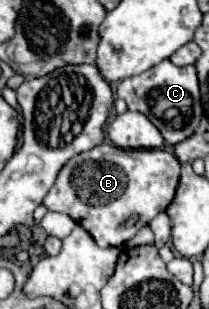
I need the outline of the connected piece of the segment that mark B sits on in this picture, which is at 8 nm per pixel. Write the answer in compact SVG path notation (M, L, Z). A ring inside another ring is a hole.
M102 143L65 163L43 205L49 211L73 217L91 233L99 247L119 247L133 239L157 213L167 209L175 197L177 183L179 161L173 153L163 149L119 149ZM133 213L139 215L139 221L133 227L121 227Z

